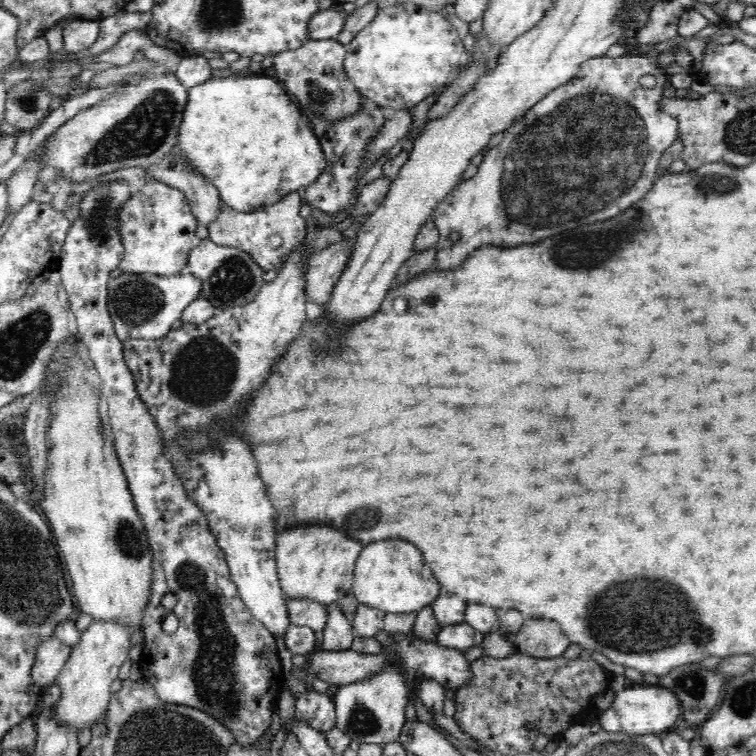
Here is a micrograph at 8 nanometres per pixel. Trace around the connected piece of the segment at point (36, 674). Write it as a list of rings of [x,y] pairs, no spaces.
[[[50,634],[42,638],[42,642],[38,642],[36,646],[36,658],[30,670],[32,682],[44,690],[52,686],[58,680],[66,662],[70,660],[70,654],[72,654],[72,646],[62,644],[58,636]]]

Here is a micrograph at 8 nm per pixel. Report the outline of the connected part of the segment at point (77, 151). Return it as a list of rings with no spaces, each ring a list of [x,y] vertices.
[[[166,76],[138,78],[120,88],[112,98],[76,114],[50,134],[38,154],[40,168],[52,166],[62,178],[76,184],[92,182],[120,168],[154,168],[178,146],[178,130],[186,102],[188,90],[176,76],[172,80]]]

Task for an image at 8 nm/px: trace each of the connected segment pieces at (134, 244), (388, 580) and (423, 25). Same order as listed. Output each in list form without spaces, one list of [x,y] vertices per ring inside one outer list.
[[[148,184],[140,192],[132,192],[130,200],[118,214],[118,230],[126,248],[120,264],[122,274],[156,274],[180,276],[186,274],[190,252],[202,242],[196,236],[198,220],[190,210],[186,194],[168,184]]]
[[[370,542],[370,546],[364,546],[362,554],[358,556],[354,568],[354,586],[350,592],[358,598],[360,604],[374,610],[384,610],[386,614],[418,614],[430,602],[436,602],[436,598],[440,598],[440,590],[440,582],[434,578],[434,574],[430,574],[430,570],[426,570],[426,566],[422,566],[422,554],[418,554],[410,542]]]
[[[414,2],[388,6],[346,46],[344,70],[352,86],[370,104],[388,112],[404,112],[446,88],[454,70],[466,56],[464,42],[454,24],[440,12],[430,12]]]

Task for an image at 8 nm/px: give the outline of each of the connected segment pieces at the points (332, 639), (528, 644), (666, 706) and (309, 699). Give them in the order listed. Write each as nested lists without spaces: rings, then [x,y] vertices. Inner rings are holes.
[[[340,602],[328,604],[324,606],[326,610],[326,624],[324,624],[324,638],[320,648],[324,650],[336,650],[336,652],[344,652],[350,650],[350,646],[354,644],[354,626],[352,622],[346,618],[346,614],[342,612]]]
[[[526,620],[522,630],[516,634],[514,648],[520,654],[528,654],[534,658],[558,658],[570,646],[568,638],[554,622],[538,622]]]
[[[626,686],[616,694],[610,710],[602,712],[600,730],[614,734],[630,734],[630,736],[650,736],[650,734],[668,734],[678,716],[682,714],[680,700],[676,694],[664,686]]]
[[[326,692],[322,696],[302,696],[296,698],[296,720],[308,724],[312,730],[320,730],[326,734],[332,726],[338,722],[336,704],[332,704],[332,692]]]

